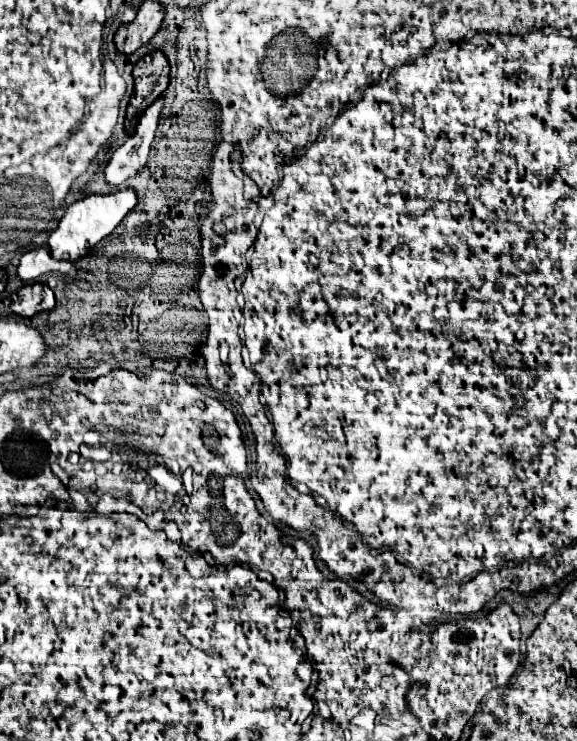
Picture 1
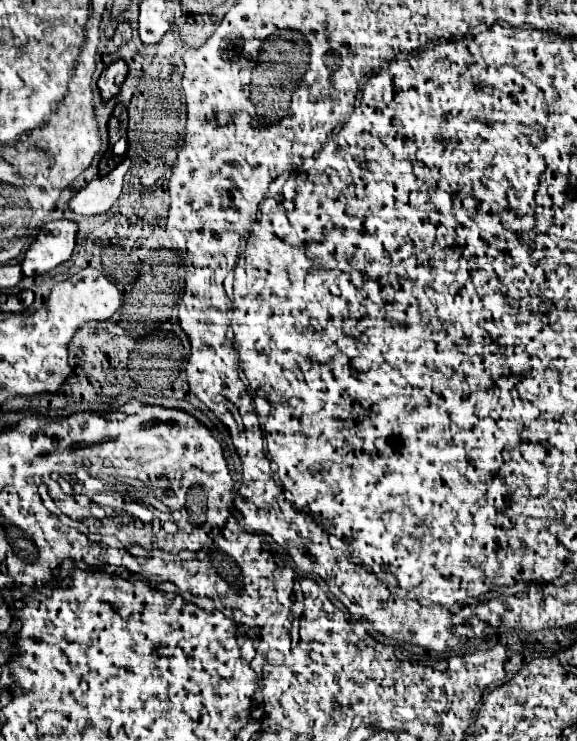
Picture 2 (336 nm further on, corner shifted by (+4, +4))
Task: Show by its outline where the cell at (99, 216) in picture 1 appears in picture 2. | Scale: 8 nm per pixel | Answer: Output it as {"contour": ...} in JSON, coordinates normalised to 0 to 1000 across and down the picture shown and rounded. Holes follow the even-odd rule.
{"contour":[[[114,296],[80,301],[42,344],[38,371],[73,371],[94,363],[97,358],[118,352],[132,325],[132,309],[132,301]]]}

